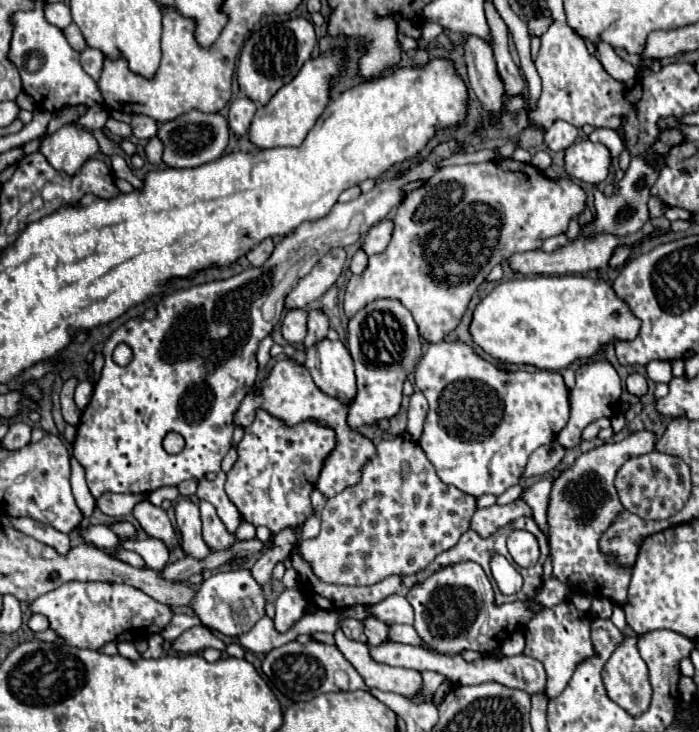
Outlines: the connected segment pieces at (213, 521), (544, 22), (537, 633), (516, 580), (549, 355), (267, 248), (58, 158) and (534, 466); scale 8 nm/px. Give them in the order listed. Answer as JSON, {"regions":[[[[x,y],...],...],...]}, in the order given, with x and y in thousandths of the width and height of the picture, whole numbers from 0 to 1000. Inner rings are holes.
{"regions":[[[[286,684],[286,704],[289,704],[289,734],[300,750],[323,750],[335,742],[335,731],[323,725],[320,714],[309,704],[309,695],[298,690],[298,684]]],[[[775,15],[773,23],[767,23],[767,26],[761,26],[761,29],[755,31],[755,37],[758,37],[758,48],[770,48],[770,51],[773,51],[773,48],[784,40],[787,31],[790,31],[787,18],[784,18],[784,15]]],[[[801,824],[787,832],[775,832],[751,854],[750,895],[770,900],[784,922],[781,949],[798,952],[813,936],[821,914],[841,898],[847,898],[847,876],[844,876],[844,843],[830,837],[818,824]]],[[[707,758],[701,772],[707,772],[707,794],[712,799],[712,805],[724,813],[741,810],[747,802],[747,788],[738,783],[738,777],[718,761],[718,758]],[[710,764],[710,766],[707,766]]],[[[833,376],[750,378],[712,387],[678,422],[672,441],[678,469],[707,490],[787,507],[815,501],[827,490],[844,490],[881,466],[907,466],[913,452],[916,436],[881,406],[876,389]]],[[[378,327],[378,329],[372,329],[363,340],[358,340],[358,343],[352,346],[352,351],[355,351],[355,357],[358,357],[363,365],[372,365],[372,362],[378,362],[378,357],[389,348],[389,343],[392,343],[392,329],[389,329],[389,327]]],[[[106,168],[89,171],[57,198],[57,209],[66,212],[72,225],[97,239],[106,239],[123,217],[142,206],[140,193],[126,179],[112,176]]],[[[795,602],[775,608],[773,613],[767,613],[767,619],[761,619],[761,624],[755,624],[750,652],[773,652],[773,649],[790,643],[807,624],[807,616],[810,613],[801,611]]]]}

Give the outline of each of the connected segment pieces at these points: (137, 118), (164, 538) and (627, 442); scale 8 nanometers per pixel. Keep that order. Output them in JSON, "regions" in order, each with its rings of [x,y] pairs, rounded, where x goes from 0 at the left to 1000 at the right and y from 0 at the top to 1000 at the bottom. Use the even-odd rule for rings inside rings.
{"regions":[[[[189,157],[186,171],[195,190],[217,190],[226,182],[223,165],[217,165],[217,160],[209,160],[209,157]]],[[[200,684],[195,693],[192,693],[192,706],[197,709],[200,720],[220,736],[232,739],[237,745],[240,753],[249,753],[255,747],[255,734],[252,734],[252,725],[237,704],[235,695],[229,693],[220,693],[215,690],[212,684]]],[[[910,589],[890,602],[856,608],[833,619],[818,638],[807,641],[787,673],[784,684],[784,725],[787,725],[787,755],[793,766],[790,788],[815,805],[833,805],[847,816],[867,816],[876,824],[893,829],[898,824],[898,796],[904,775],[893,777],[876,761],[876,755],[861,755],[858,734],[876,717],[876,706],[893,695],[881,673],[881,641],[893,630],[930,619],[936,613],[936,594],[927,589]]]]}

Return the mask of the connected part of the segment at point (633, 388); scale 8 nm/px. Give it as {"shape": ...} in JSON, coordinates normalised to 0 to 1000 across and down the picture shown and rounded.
{"shape":[[[907,510],[907,512],[901,512],[901,515],[896,518],[896,531],[898,531],[898,537],[907,540],[907,542],[921,542],[921,540],[927,537],[924,518],[921,518],[918,512],[913,512],[913,510]]]}

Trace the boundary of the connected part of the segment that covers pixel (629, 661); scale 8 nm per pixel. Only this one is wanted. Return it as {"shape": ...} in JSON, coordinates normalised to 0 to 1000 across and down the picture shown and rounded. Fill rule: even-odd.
{"shape":[[[896,870],[893,878],[884,881],[864,908],[861,928],[870,952],[901,977],[916,977],[927,969],[933,939],[927,930],[924,906],[918,898],[913,898],[910,870]]]}

